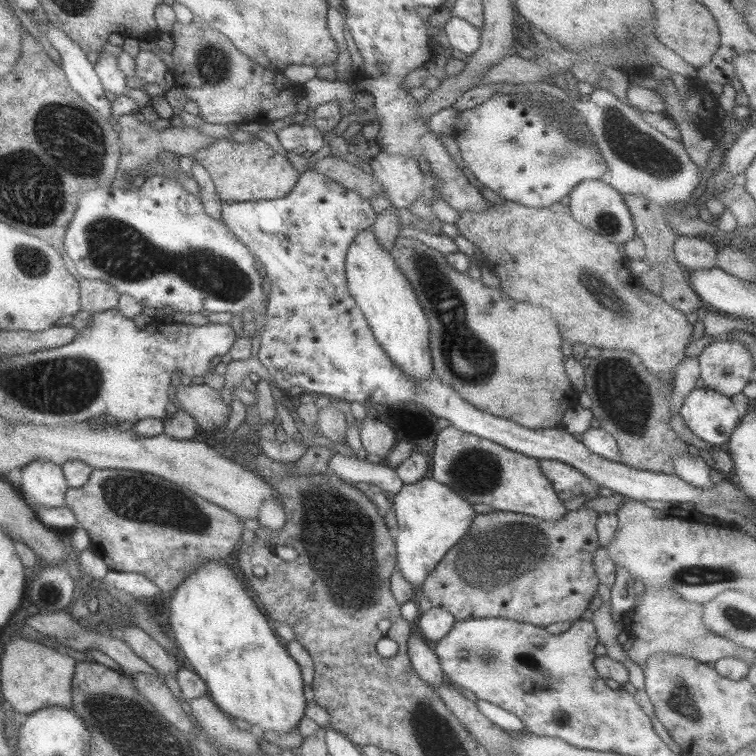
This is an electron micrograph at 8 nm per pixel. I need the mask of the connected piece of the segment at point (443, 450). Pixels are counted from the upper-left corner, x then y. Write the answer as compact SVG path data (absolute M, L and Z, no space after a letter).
M452 425L440 430L435 446L432 478L450 486L473 505L488 504L496 511L527 514L543 521L557 521L568 514L553 484L542 472L539 459L520 454Z

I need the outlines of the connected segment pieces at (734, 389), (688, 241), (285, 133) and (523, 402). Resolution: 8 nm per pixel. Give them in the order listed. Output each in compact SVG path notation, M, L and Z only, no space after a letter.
M726 335L705 346L699 355L705 387L728 398L743 392L753 380L754 360L748 347Z
M678 235L674 244L676 260L686 272L710 270L717 266L720 245L711 239L700 240L696 236Z
M294 124L278 130L276 132L278 141L282 147L288 152L292 152L302 156L315 154L324 147L325 138L322 132L311 125Z
M398 236L394 243L394 249L391 253L396 264L399 266L399 270L404 273L407 280L410 281L415 295L418 296L418 300L422 303L424 312L429 318L430 323L430 348L433 360L433 370L440 377L440 380L450 388L454 388L458 395L462 395L464 400L467 400L472 406L493 414L497 417L502 417L529 429L541 429L552 428L562 426L562 418L568 416L579 404L578 392L571 384L570 379L564 372L564 356L562 356L562 338L560 338L560 332L558 332L558 324L554 322L552 314L546 312L544 308L540 306L532 306L532 304L526 304L526 302L518 302L513 298L510 298L500 288L490 288L480 282L481 279L474 280L466 275L466 273L458 272L453 266L449 265L446 259L446 255L438 252L438 250L428 247L421 241L416 239L410 239L408 237Z

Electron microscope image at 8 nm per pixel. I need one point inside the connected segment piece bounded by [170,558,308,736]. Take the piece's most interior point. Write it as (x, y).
(222, 635)

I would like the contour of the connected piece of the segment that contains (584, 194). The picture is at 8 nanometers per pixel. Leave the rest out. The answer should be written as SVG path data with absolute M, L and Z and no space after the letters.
M606 179L602 181L582 180L578 186L574 186L574 190L568 194L568 198L570 198L569 207L572 218L601 234L600 236L605 237L608 242L622 247L637 237L635 224L623 195L614 190Z

